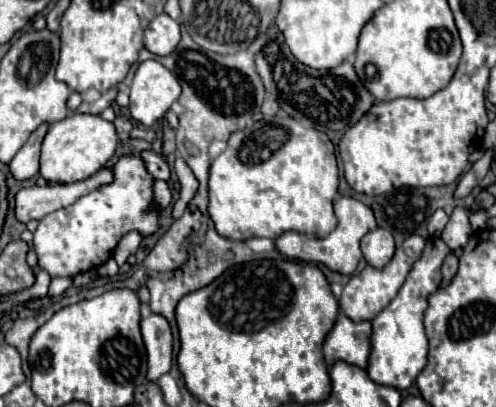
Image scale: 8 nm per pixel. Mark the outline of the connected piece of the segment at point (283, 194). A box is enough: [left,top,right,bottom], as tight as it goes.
[209,115,337,241]

